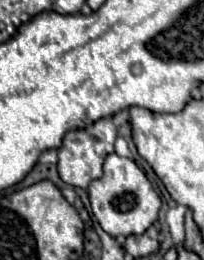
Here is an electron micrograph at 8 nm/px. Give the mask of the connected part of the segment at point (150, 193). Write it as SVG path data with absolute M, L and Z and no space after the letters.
M115 152L105 158L103 176L93 180L87 192L91 198L91 208L95 218L99 220L101 228L111 236L143 234L157 220L159 208L161 208L161 200L155 194L151 182L147 180L145 172L131 158L117 156Z

